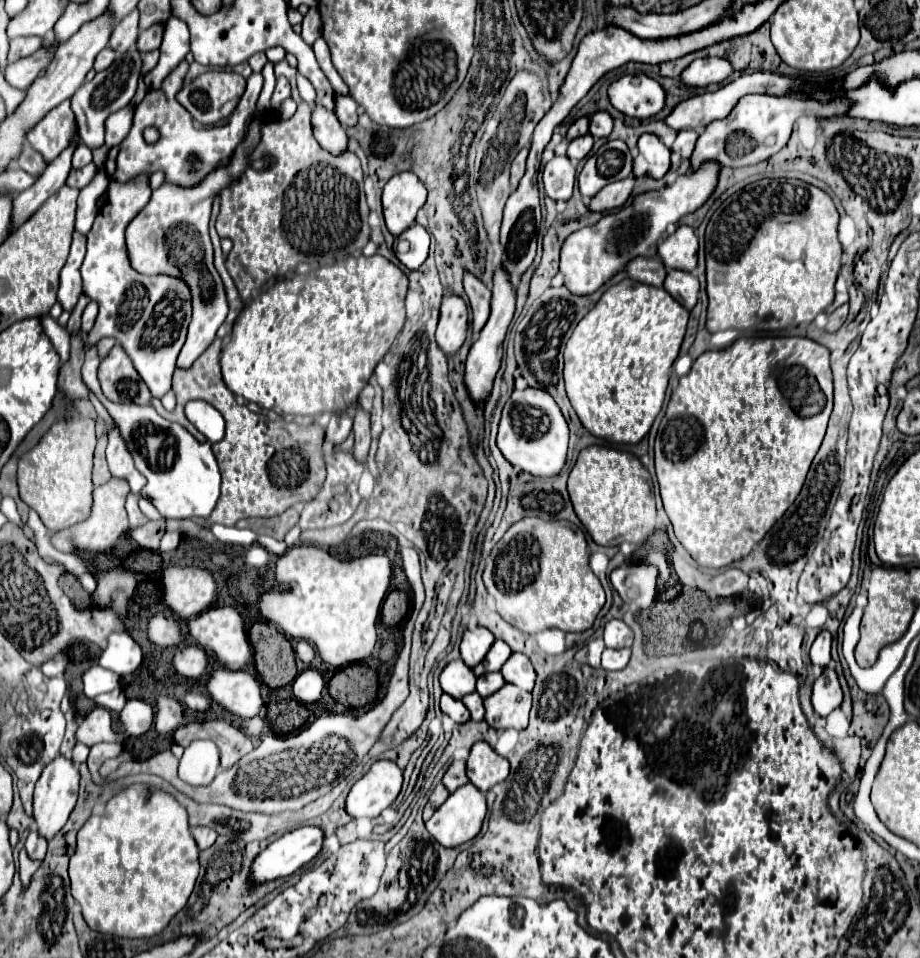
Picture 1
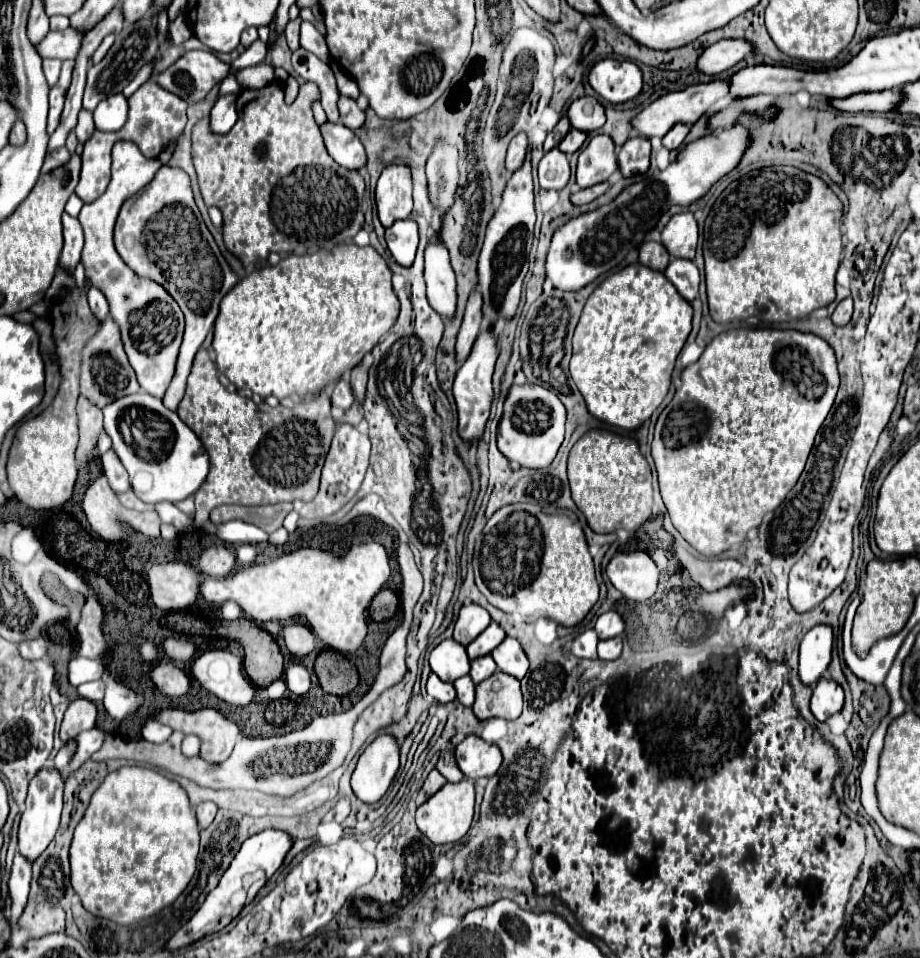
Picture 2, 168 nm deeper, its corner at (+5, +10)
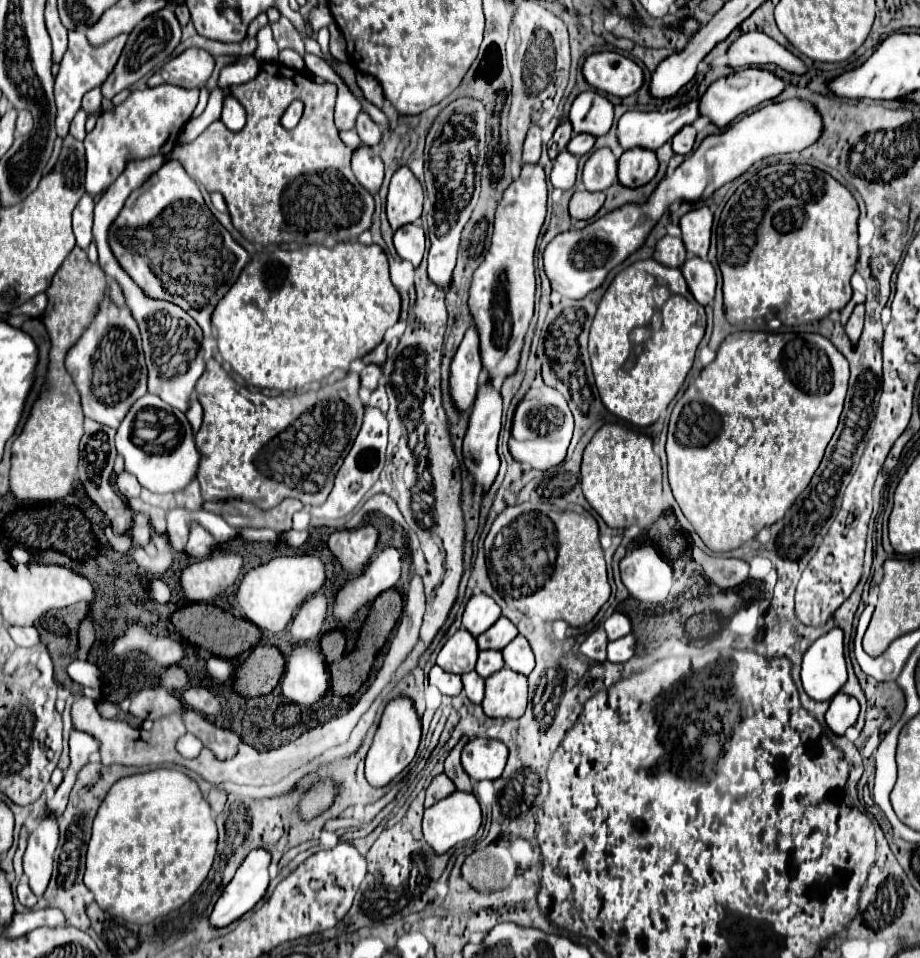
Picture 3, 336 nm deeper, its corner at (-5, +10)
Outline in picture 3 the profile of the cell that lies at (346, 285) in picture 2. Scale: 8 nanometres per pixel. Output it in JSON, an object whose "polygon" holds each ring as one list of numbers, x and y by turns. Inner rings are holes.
{"polygon":[[337,243,335,247,309,245,309,247,303,247,303,249,295,249,295,251,281,251,281,249,275,249,271,253,267,253,265,249,259,251,251,259,251,263,243,269,243,273,239,275,237,283,219,301,219,305,213,311,213,319,211,321,213,321,213,329,215,329,215,337,217,337,217,345,219,345,221,357,233,367,235,373,239,373,243,377,243,381,247,385,261,387,261,389,277,389,277,391,299,391,299,389,305,389,307,385,311,385,313,381,323,381,335,369,349,371,349,365,355,359,363,359,367,353,371,353,383,341,385,331,399,321,399,315,401,315,401,295,395,289,395,285,391,283,389,263,387,263,387,255,383,253,383,249,379,245]]}

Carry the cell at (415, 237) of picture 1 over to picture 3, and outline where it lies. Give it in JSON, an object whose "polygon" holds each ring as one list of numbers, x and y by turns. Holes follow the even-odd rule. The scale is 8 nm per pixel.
{"polygon":[[415,223,403,225,401,229,395,231,393,243,395,243,397,255,401,259,411,261,415,267,421,263,423,253,425,253,425,233,423,233,423,227,419,227]]}

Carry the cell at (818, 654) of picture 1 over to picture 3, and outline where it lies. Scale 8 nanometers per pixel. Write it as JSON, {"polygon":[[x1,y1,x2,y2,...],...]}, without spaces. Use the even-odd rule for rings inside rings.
{"polygon":[[833,627,821,635,803,655,801,681,805,693,815,701,829,701,847,681,843,657,843,631]]}

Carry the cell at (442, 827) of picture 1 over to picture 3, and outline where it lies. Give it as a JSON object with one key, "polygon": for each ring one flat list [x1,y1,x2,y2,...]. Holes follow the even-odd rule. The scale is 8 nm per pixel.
{"polygon":[[455,791,451,797,425,809,423,835,435,853,445,853,453,845,477,835,481,827,481,807,473,793]]}

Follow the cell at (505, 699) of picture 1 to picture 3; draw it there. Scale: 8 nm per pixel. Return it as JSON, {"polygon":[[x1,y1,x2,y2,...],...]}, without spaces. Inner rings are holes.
{"polygon":[[507,667,485,681,483,711,487,717,519,719,527,707,527,677]]}

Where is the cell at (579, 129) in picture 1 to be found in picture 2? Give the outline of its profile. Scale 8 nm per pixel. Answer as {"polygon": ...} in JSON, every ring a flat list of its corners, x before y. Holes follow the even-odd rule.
{"polygon":[[561,117,561,119,559,119,559,123,555,125,555,129,551,131,551,133,553,133,553,137,555,137,555,143,563,141,563,137,569,133,569,129,571,129,569,119,567,119,567,117]]}

